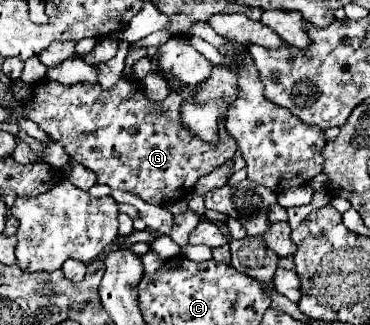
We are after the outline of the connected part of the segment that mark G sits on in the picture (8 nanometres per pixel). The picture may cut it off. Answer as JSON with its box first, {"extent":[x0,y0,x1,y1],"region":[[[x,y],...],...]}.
{"extent":[27,79,237,205],"region":[[[119,79],[113,91],[93,87],[93,85],[61,85],[55,81],[45,81],[43,85],[37,87],[33,99],[29,101],[31,109],[27,107],[27,117],[35,121],[53,141],[61,143],[73,161],[91,169],[97,175],[97,183],[109,185],[111,189],[129,191],[141,197],[145,203],[167,205],[175,199],[189,195],[199,177],[221,167],[237,151],[235,141],[225,133],[223,123],[219,123],[219,133],[221,133],[219,147],[211,147],[209,143],[195,139],[195,135],[183,129],[181,117],[179,117],[179,105],[181,101],[189,99],[191,93],[193,93],[193,87],[175,91],[165,99],[161,107],[157,107],[147,101],[139,81]]]}

